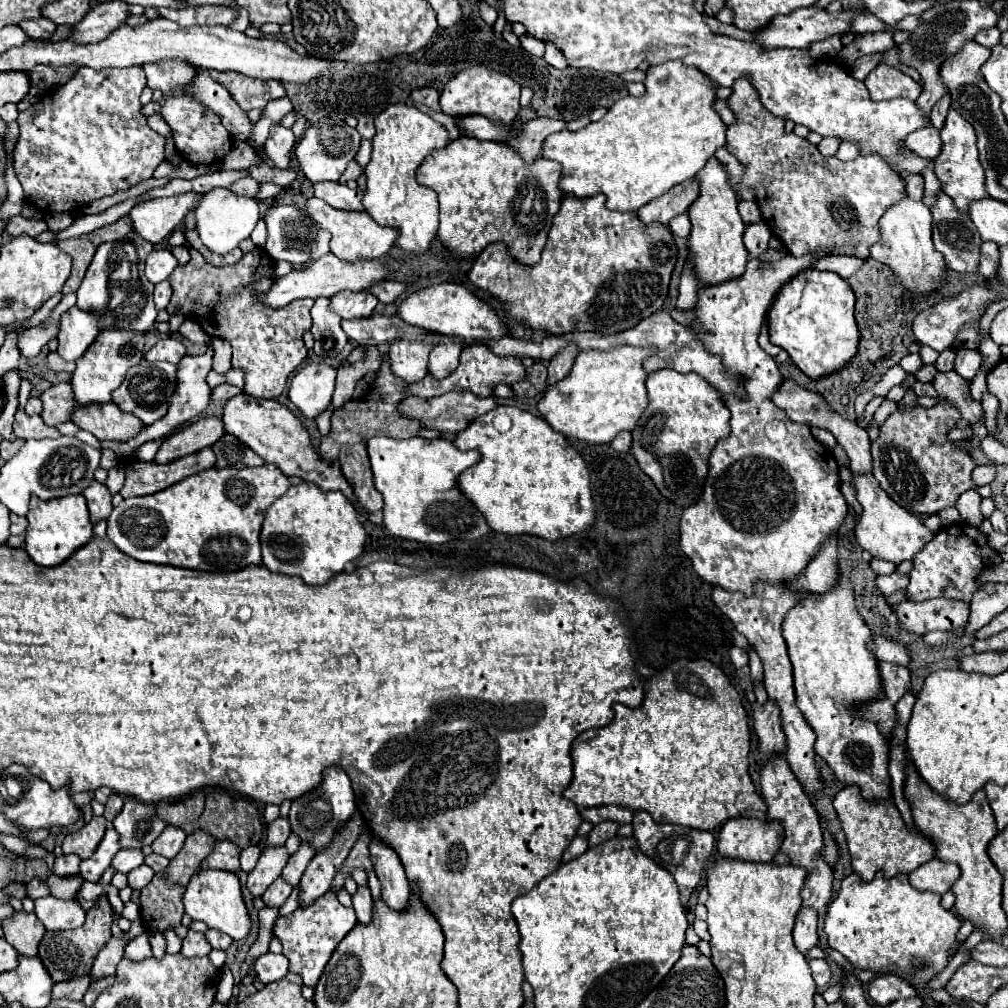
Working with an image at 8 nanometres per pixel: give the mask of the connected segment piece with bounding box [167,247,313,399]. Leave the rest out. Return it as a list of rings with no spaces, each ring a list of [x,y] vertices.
[[[193,247],[189,251],[189,263],[179,265],[169,277],[173,297],[167,305],[167,313],[175,315],[179,311],[185,317],[195,319],[209,337],[229,341],[233,349],[231,365],[245,373],[245,393],[263,399],[277,399],[287,377],[307,357],[307,347],[301,337],[311,327],[309,309],[313,307],[313,299],[299,299],[281,309],[263,307],[257,301],[255,293],[269,291],[271,283],[275,283],[275,261],[261,247],[243,253],[239,263],[225,267],[207,263]]]

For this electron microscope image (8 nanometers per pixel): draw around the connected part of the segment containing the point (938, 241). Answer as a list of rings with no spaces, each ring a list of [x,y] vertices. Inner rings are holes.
[[[939,191],[931,213],[933,213],[933,243],[935,243],[935,249],[943,253],[947,265],[957,273],[977,273],[979,271],[979,247],[983,241],[979,239],[979,231],[975,231],[971,219],[963,215],[961,211],[957,211],[953,199],[945,195],[943,191]]]

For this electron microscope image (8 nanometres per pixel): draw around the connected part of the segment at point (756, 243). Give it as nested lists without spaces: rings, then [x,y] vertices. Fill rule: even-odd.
[[[765,221],[747,225],[745,235],[743,235],[743,241],[745,241],[745,247],[747,247],[749,255],[751,255],[751,257],[759,257],[761,253],[765,253],[765,251],[767,251],[769,237],[771,237],[771,231],[769,231],[769,227],[765,225]]]

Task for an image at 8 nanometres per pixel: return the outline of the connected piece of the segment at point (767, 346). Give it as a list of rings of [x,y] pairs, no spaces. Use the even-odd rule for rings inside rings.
[[[767,321],[761,325],[761,333],[759,333],[759,345],[771,355],[771,357],[775,357],[775,351],[781,351],[777,345],[773,345],[771,341],[769,341],[769,329],[767,329]]]

